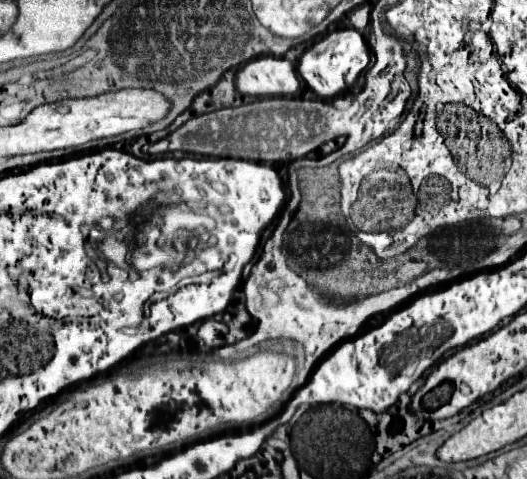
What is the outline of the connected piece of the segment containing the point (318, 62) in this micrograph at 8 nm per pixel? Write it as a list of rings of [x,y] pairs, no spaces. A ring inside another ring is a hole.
[[[345,28],[331,32],[323,40],[313,44],[299,60],[299,74],[321,98],[335,98],[351,90],[351,86],[355,84],[359,74],[367,68],[367,64],[369,64],[369,46],[365,38],[355,28]]]

